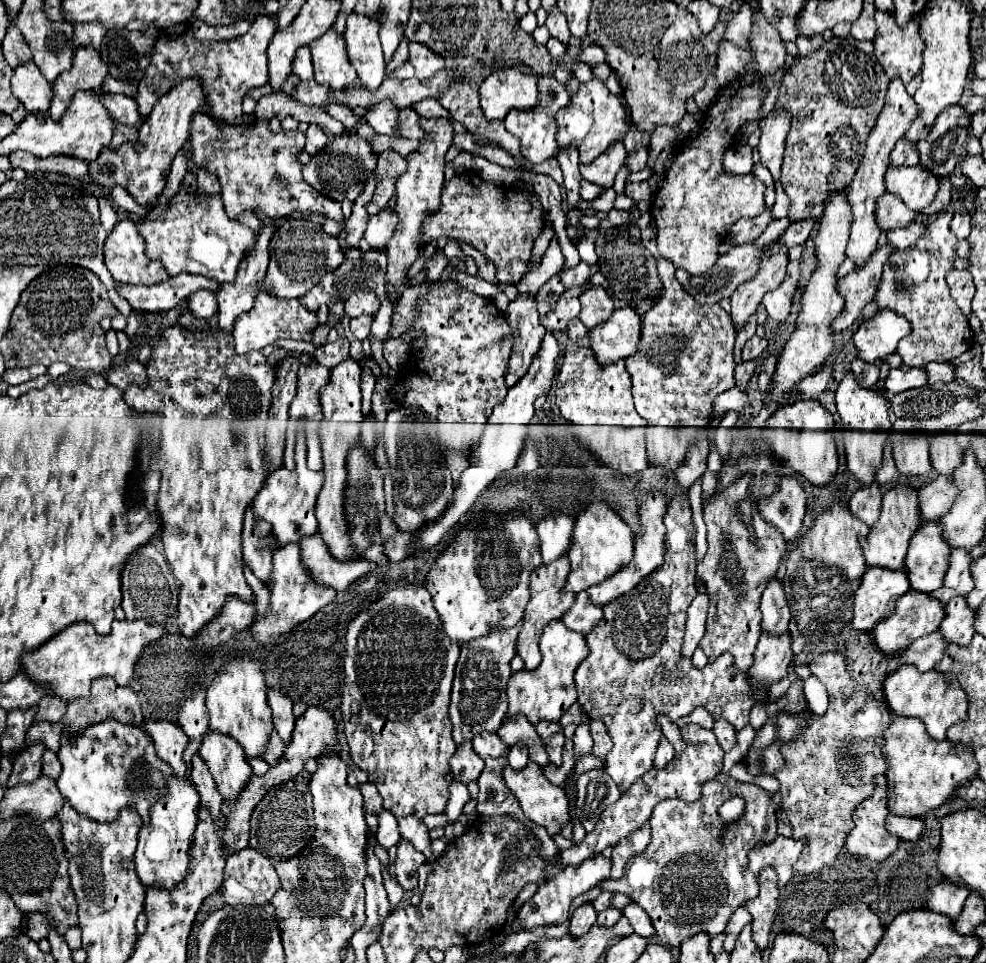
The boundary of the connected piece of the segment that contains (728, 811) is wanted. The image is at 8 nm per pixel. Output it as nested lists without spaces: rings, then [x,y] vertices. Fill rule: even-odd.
[[[731,797],[719,807],[719,815],[723,819],[727,819],[727,823],[731,819],[737,819],[741,813],[743,813],[743,799],[739,799],[739,797]]]

